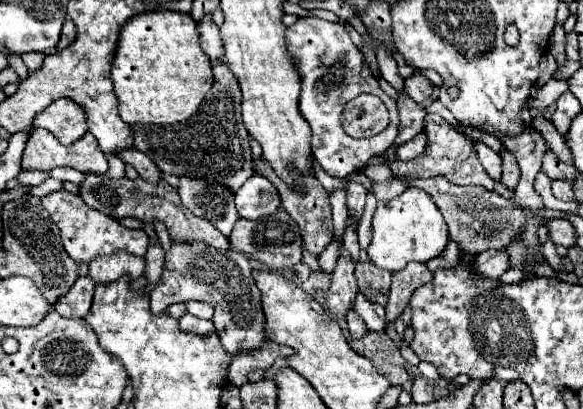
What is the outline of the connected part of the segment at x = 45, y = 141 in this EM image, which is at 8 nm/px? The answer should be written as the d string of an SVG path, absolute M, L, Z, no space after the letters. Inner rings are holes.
M33 128L31 138L27 142L27 150L23 152L23 170L43 170L49 172L57 166L71 166L81 172L105 174L109 164L93 134L85 134L71 146L59 144L59 140L43 130Z

